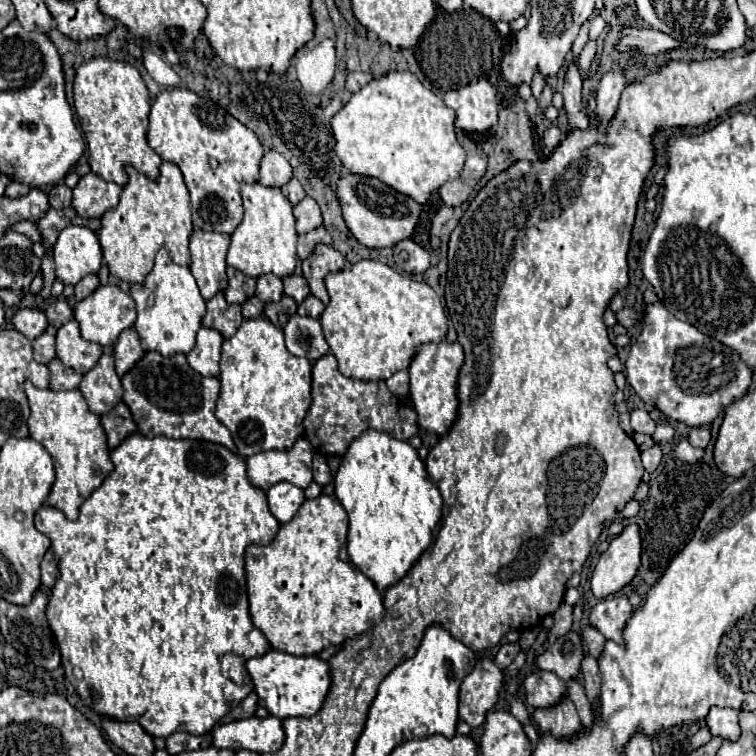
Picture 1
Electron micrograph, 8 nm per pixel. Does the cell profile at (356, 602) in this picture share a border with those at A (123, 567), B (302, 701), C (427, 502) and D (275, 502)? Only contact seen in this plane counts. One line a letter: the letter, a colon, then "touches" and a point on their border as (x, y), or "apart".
A: touches (250, 615)
B: touches (292, 653)
C: touches (346, 549)
D: touches (294, 515)

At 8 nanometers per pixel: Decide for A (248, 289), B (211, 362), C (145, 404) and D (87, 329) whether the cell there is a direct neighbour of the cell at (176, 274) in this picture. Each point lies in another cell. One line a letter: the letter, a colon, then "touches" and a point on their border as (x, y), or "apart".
A: apart
B: touches (195, 340)
C: touches (164, 355)
D: touches (135, 307)

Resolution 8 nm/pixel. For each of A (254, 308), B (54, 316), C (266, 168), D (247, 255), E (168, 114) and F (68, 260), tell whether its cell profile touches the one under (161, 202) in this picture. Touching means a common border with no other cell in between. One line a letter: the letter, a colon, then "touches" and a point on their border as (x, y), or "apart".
A: apart
B: apart
C: apart
D: apart
E: touches (186, 186)
F: touches (100, 246)

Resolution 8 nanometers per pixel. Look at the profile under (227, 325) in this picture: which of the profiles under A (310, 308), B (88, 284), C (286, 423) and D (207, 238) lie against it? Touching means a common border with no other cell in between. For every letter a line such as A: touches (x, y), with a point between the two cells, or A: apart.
A: apart
B: apart
C: touches (236, 331)
D: touches (215, 294)

